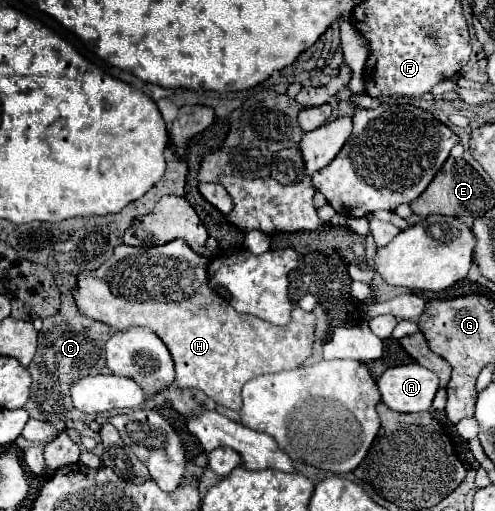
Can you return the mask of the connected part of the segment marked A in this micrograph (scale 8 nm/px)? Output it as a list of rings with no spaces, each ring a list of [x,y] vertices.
[[[420,364],[388,368],[378,378],[382,402],[396,412],[424,412],[432,406],[438,390],[438,376]]]

